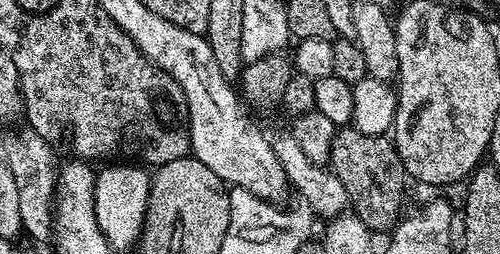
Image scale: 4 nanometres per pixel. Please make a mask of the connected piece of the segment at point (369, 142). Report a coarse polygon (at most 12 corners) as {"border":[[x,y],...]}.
{"border":[[337,129],[330,169],[369,230],[395,227],[406,175],[391,137]]}

